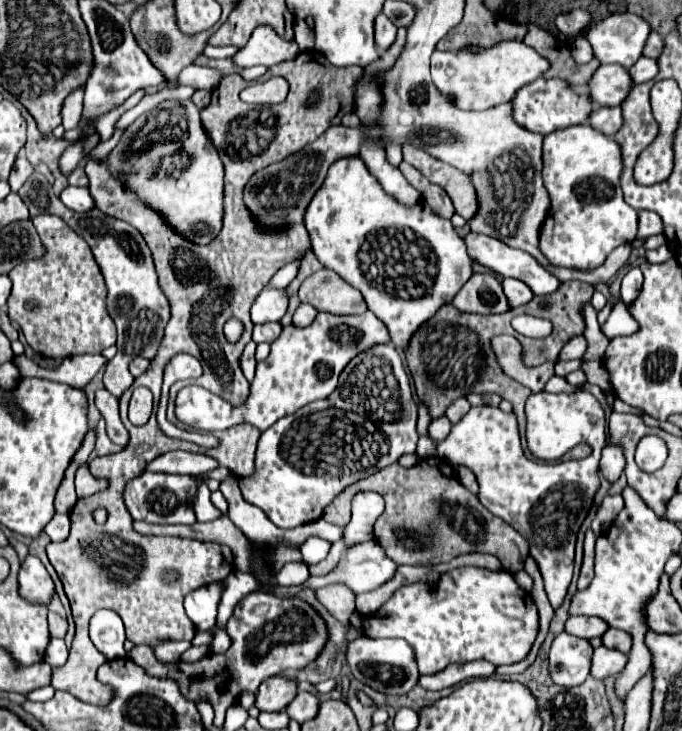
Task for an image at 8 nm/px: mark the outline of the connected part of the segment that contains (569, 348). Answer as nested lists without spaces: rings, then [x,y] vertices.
[[[575,336],[569,344],[563,346],[561,354],[559,354],[559,360],[573,360],[573,358],[581,358],[583,356],[583,350],[585,350],[585,342],[583,342],[583,336]]]

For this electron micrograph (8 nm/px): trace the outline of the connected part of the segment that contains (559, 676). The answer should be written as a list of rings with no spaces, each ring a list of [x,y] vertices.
[[[559,634],[549,650],[549,676],[557,686],[579,686],[589,676],[593,648],[587,640]]]

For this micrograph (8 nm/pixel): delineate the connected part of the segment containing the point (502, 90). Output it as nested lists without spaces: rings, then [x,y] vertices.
[[[515,40],[497,42],[491,48],[479,50],[457,50],[457,52],[439,52],[431,56],[431,78],[437,90],[445,96],[453,96],[453,102],[461,110],[487,110],[491,106],[509,102],[515,92],[539,78],[547,70],[549,62],[541,58],[531,46]]]

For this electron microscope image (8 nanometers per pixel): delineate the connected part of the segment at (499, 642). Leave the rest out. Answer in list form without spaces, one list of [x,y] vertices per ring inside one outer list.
[[[465,566],[441,574],[435,586],[413,582],[401,586],[377,612],[363,616],[363,636],[367,638],[403,638],[415,652],[419,674],[437,674],[449,664],[465,664],[487,660],[495,666],[521,662],[535,642],[539,630],[537,608],[529,592],[525,592],[505,570],[491,572],[485,568]]]

